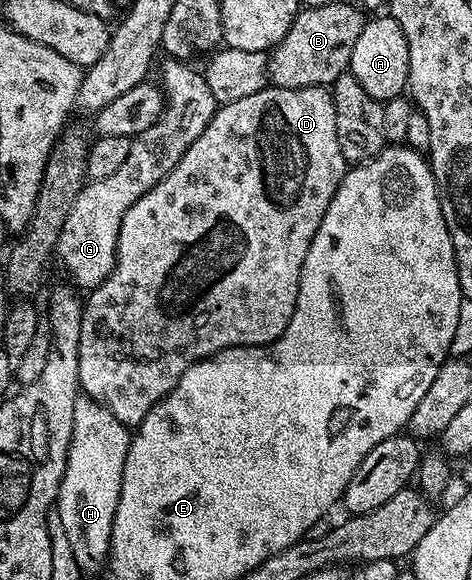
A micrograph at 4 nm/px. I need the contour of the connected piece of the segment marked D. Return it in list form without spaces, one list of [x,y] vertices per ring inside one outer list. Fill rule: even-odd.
[[[268,85],[264,89],[253,92],[253,96],[245,96],[241,100],[222,103],[216,109],[213,120],[209,122],[205,128],[205,132],[201,132],[201,136],[197,136],[197,140],[193,140],[193,144],[189,144],[185,156],[181,156],[181,160],[175,165],[173,172],[165,175],[152,190],[142,191],[139,199],[127,209],[125,216],[121,220],[121,228],[119,229],[119,236],[115,245],[115,267],[113,268],[113,272],[97,289],[90,291],[86,295],[83,304],[83,315],[81,316],[81,352],[79,353],[80,391],[86,397],[92,398],[94,402],[102,402],[103,405],[107,406],[109,412],[113,412],[113,416],[117,420],[121,420],[121,424],[125,424],[128,428],[134,428],[143,423],[145,416],[149,416],[151,409],[174,388],[177,380],[181,380],[181,376],[185,376],[185,372],[193,364],[197,364],[206,358],[211,358],[214,354],[221,352],[225,348],[233,348],[234,346],[268,346],[269,343],[277,341],[285,332],[285,328],[295,311],[299,281],[301,280],[301,268],[305,264],[305,256],[309,252],[309,244],[313,244],[313,236],[317,236],[317,228],[321,228],[321,220],[325,220],[325,212],[329,212],[329,200],[333,200],[333,196],[337,192],[341,180],[347,175],[348,169],[349,164],[341,152],[341,143],[337,140],[337,112],[333,108],[331,91],[328,87],[306,86],[305,88],[281,88],[280,86]]]

